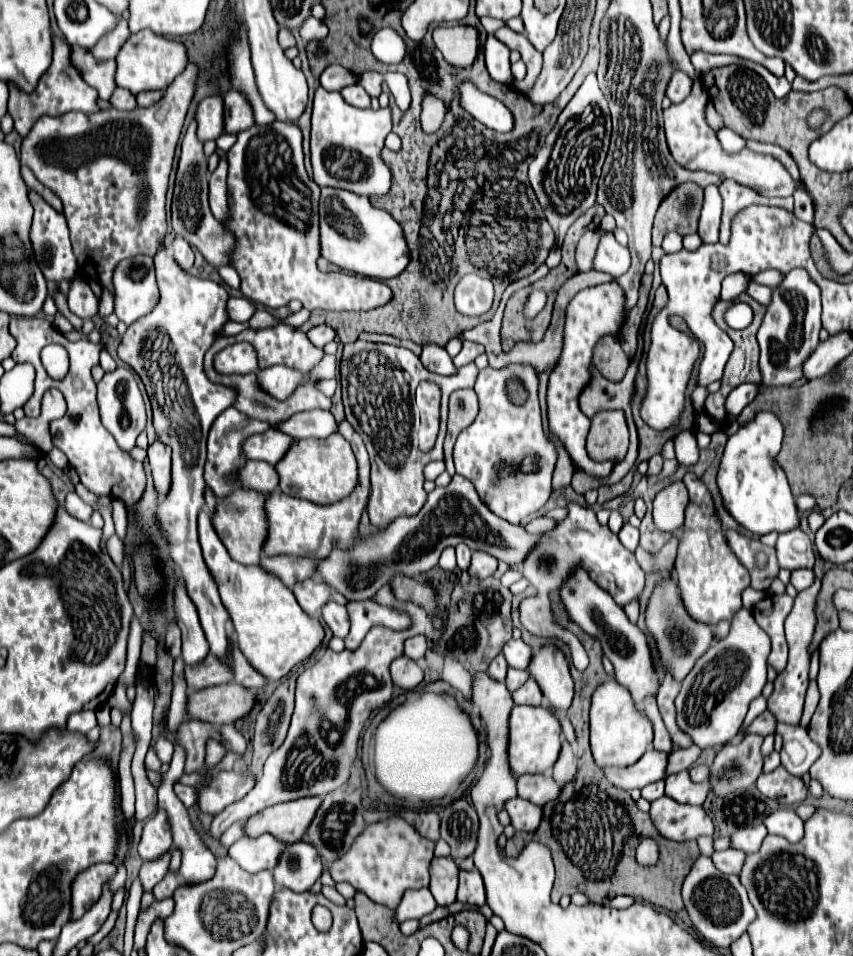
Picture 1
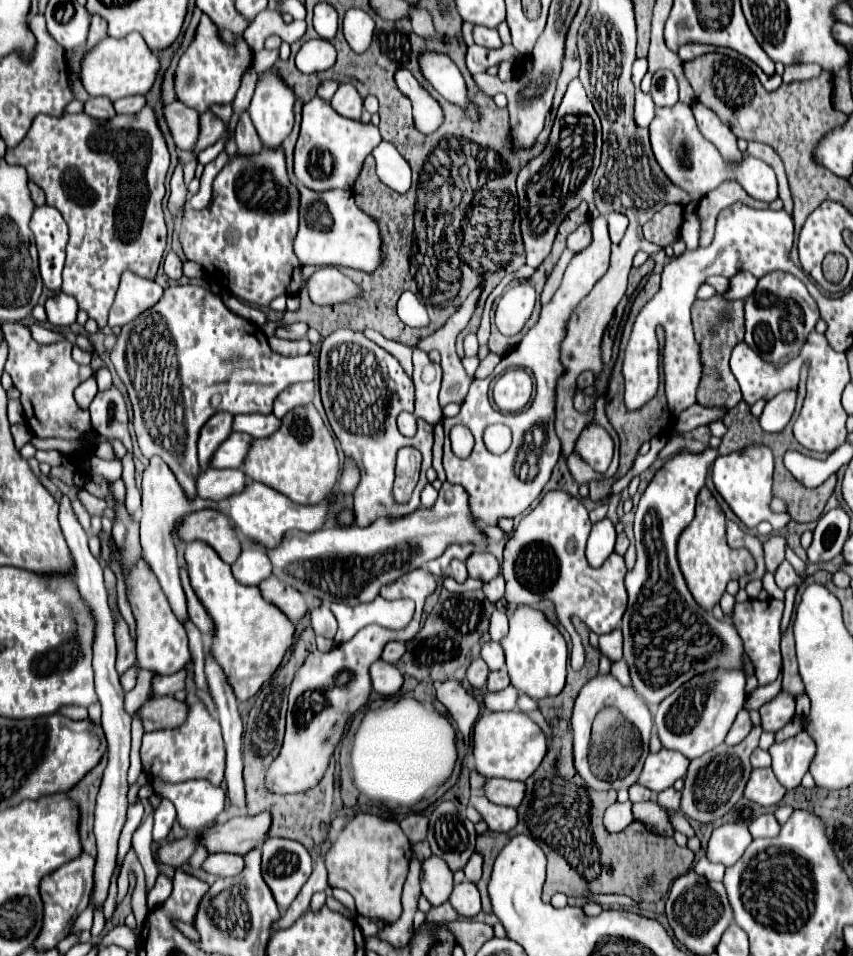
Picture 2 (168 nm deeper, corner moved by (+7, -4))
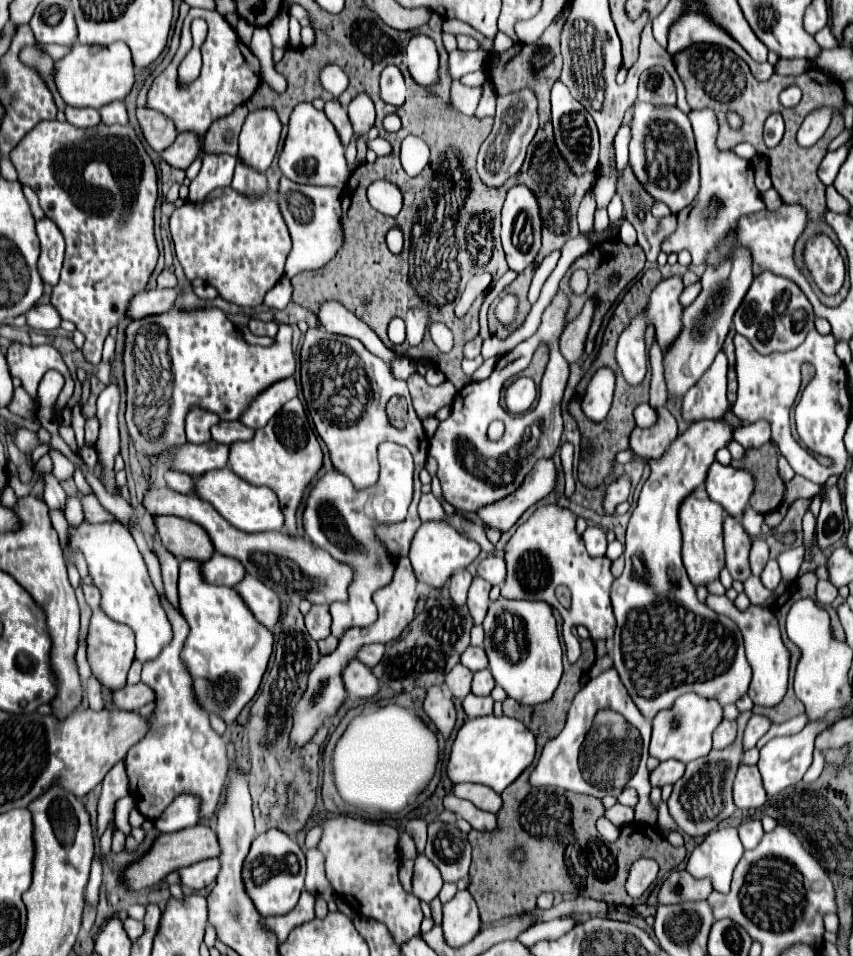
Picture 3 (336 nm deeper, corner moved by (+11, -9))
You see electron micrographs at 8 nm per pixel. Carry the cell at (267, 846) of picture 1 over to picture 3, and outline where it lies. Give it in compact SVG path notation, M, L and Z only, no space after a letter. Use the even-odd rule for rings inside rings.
M206 859L206 861L200 861L196 865L184 867L178 873L180 873L182 883L186 887L200 891L200 889L204 889L216 881L216 877L220 873L220 861L218 859Z

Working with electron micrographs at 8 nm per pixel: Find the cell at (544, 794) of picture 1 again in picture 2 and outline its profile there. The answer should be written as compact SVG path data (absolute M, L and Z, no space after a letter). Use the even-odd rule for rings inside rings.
M488 778L482 786L484 796L500 806L518 806L524 798L524 784L514 780L500 780L500 778Z

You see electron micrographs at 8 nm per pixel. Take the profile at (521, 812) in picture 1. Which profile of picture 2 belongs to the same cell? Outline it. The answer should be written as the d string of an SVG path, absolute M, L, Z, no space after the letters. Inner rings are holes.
M470 796L470 804L480 812L482 820L494 832L508 832L518 822L518 814L514 808L492 804L486 796Z

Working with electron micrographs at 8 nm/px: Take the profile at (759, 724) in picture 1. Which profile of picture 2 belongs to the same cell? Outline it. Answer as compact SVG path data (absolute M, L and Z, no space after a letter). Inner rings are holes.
M740 710L740 714L736 716L736 720L734 720L734 724L732 724L732 728L730 728L730 732L728 732L728 736L726 736L724 742L726 742L728 746L740 744L740 742L748 736L750 728L752 728L752 722L750 722L748 712L746 712L746 710Z

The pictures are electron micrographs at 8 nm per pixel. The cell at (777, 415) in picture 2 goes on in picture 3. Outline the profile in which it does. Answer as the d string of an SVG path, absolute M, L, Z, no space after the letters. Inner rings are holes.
M760 419L756 423L750 423L750 425L744 425L744 427L738 427L738 431L734 431L734 441L738 441L744 449L750 449L750 447L762 447L764 443L770 441L770 423Z

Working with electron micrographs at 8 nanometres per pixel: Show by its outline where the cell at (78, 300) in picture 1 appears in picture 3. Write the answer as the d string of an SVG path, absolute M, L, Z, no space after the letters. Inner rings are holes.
M36 305L32 307L32 311L26 313L26 317L28 317L28 325L38 331L42 329L52 331L52 329L58 329L62 323L62 317L54 305Z

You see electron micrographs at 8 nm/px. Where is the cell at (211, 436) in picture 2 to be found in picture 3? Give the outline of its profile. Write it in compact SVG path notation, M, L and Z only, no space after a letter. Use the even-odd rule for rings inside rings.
M192 409L188 413L186 419L186 437L190 443L200 445L200 443L208 443L210 437L210 429L220 421L218 415L212 415L210 411L200 411L200 409Z

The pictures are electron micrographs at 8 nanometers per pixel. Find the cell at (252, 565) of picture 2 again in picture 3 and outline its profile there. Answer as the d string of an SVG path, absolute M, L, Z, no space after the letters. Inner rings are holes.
M214 553L212 559L202 563L202 575L206 577L206 581L210 581L214 585L234 587L244 579L246 569L238 559Z

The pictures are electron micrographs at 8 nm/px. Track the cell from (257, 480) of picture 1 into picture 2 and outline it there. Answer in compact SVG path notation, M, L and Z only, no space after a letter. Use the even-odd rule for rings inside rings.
M208 468L196 478L196 492L200 498L214 502L226 500L228 496L240 492L246 486L246 476L242 470L216 470Z

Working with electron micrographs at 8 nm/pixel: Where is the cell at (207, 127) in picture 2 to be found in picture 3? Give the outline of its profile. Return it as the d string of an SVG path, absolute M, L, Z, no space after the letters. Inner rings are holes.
M182 131L176 137L176 143L168 147L168 151L162 153L162 159L168 161L172 167L178 169L188 169L190 163L202 153L202 139L198 133L192 131Z

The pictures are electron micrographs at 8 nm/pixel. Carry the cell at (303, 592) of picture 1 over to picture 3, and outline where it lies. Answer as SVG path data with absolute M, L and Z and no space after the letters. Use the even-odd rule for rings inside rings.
M246 575L240 581L240 585L236 585L234 589L242 595L244 603L250 607L254 617L264 627L268 627L268 629L276 627L276 623L280 621L280 615L282 615L280 597L276 595L276 591L272 591L258 579L252 579L252 575Z

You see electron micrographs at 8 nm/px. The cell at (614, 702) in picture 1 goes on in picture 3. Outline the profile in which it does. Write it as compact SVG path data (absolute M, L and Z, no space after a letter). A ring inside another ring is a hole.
M614 669L610 671L604 671L602 675L590 679L574 697L572 705L570 705L570 711L568 711L568 719L566 719L566 727L562 729L562 733L556 737L556 739L550 739L546 745L544 745L544 751L540 755L540 761L536 765L536 769L532 771L530 775L530 783L534 787L560 787L560 789L566 789L566 791L574 791L574 793L586 793L586 795L594 795L594 797L604 797L608 795L608 791L598 791L594 789L592 785L588 785L584 781L584 777L580 775L580 767L578 767L578 751L580 751L580 745L584 741L584 735L588 733L588 727L592 725L592 719L594 719L594 713L602 707L610 707L614 711L618 711L620 715L624 715L624 719L634 725L642 739L644 739L644 745L642 745L642 751L648 747L651 738L652 725L651 721L644 719L644 715L638 711L638 707L632 703L628 691L624 691L624 685L620 683L620 677L616 675Z

